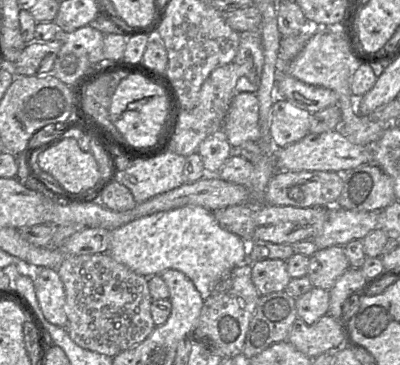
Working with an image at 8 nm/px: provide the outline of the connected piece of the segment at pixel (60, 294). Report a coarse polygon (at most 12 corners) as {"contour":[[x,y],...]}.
{"contour":[[26,269],[44,317],[66,328],[65,289],[56,269]]}

